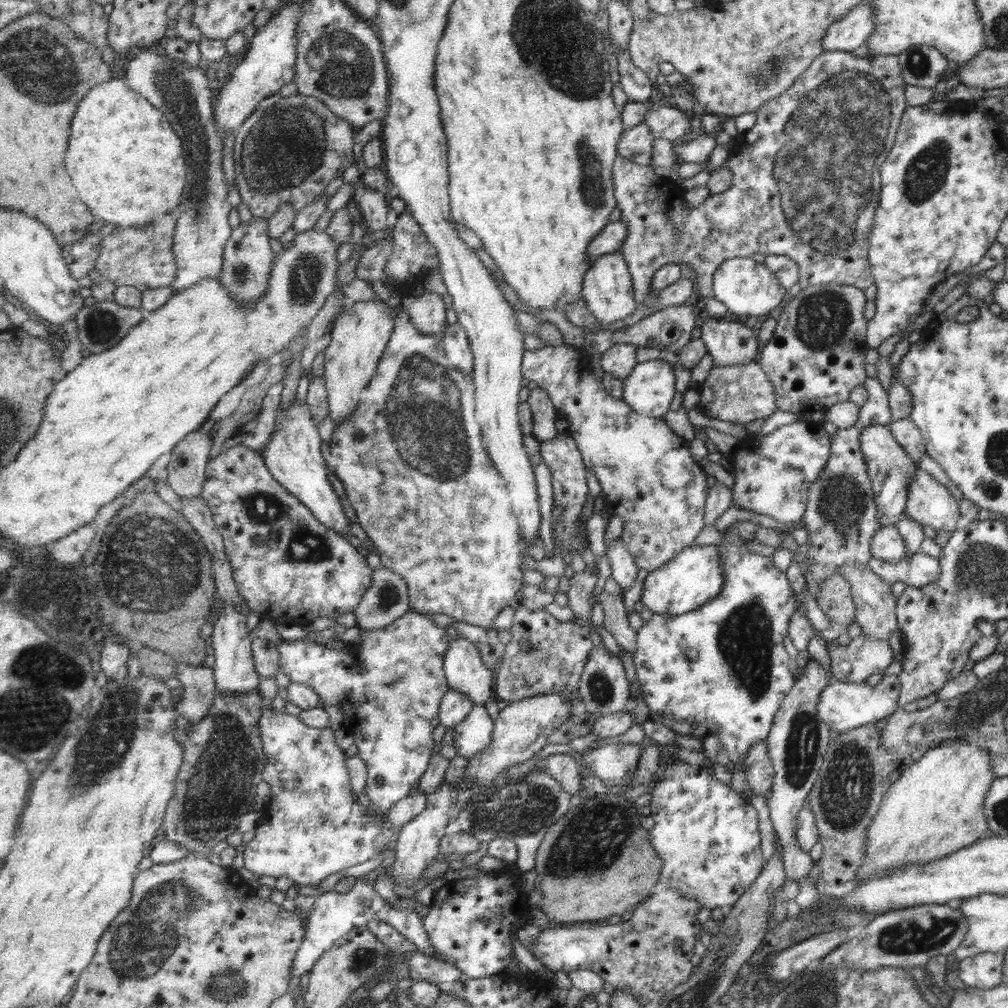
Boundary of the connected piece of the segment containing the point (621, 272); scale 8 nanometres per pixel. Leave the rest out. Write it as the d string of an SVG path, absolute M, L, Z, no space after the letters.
M621 251L595 258L585 275L583 298L587 301L590 312L602 322L605 328L617 320L625 321L631 314L637 312L639 304L636 301L632 271Z

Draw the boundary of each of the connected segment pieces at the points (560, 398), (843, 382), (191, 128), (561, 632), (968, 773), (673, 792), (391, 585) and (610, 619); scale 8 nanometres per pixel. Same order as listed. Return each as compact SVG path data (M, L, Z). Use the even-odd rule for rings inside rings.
M565 344L565 346L557 346L557 348L555 348L555 346L545 346L536 351L526 350L524 352L522 368L524 378L527 378L529 381L533 380L539 387L544 388L547 391L547 394L551 397L553 404L557 407L559 416L567 417L567 431L573 434L572 437L576 440L576 443L584 456L585 464L593 471L598 482L601 484L606 496L606 502L611 503L615 515L622 516L626 520L625 532L623 532L620 538L623 541L623 544L625 544L625 548L629 550L629 553L637 562L637 567L648 572L655 572L659 570L659 568L664 567L667 563L671 562L671 560L676 559L685 548L695 545L695 538L701 534L701 528L703 528L703 500L706 499L705 494L708 494L708 492L707 482L705 482L707 476L703 474L703 468L701 468L701 466L697 464L697 461L693 460L693 456L691 456L691 450L689 450L689 448L691 448L691 441L685 440L685 438L679 437L675 434L675 432L665 424L663 417L647 416L635 412L624 400L619 400L617 397L611 396L611 394L609 394L604 388L602 379L593 375L591 356L583 350L579 350L573 346L568 346L567 344Z
M825 283L802 288L783 308L775 321L775 328L767 342L760 344L757 362L772 384L776 410L793 412L815 412L825 410L832 404L845 402L853 387L866 379L864 357L866 322L863 318L865 306L863 291L849 284Z
M148 48L135 51L135 57L131 58L126 65L126 79L129 86L140 93L145 99L152 102L155 108L161 109L170 116L169 123L173 129L180 134L184 142L184 156L187 158L189 183L184 190L184 199L181 208L177 208L177 224L175 244L176 263L179 268L176 279L170 284L176 292L184 291L205 278L218 278L224 267L224 248L231 238L231 224L229 216L233 206L228 200L231 188L225 183L225 172L223 172L223 134L221 134L215 117L215 95L209 88L208 63L200 65L187 65L169 56L152 52Z
M516 605L516 616L511 632L511 640L505 646L505 652L495 670L496 697L507 704L538 695L553 694L575 698L575 691L580 689L581 680L589 657L595 647L589 627L579 626L575 620L561 622L547 611L533 612L527 606ZM521 640L527 640L529 649L521 650Z
M956 738L926 750L917 761L912 761L907 768L904 768L897 780L885 791L876 815L866 828L864 859L856 870L857 883L869 880L878 874L886 874L906 864L923 864L937 860L969 846L979 838L984 838L985 830L988 828L982 807L984 794L990 788L992 780L999 778L992 772L990 756L986 748L977 748Z
M673 760L664 770L662 780L652 790L649 814L655 821L653 846L664 860L660 882L667 888L684 892L688 898L700 900L705 909L720 907L728 909L760 874L763 855L759 852L759 835L756 810L747 804L730 786L721 784L703 764L694 765L682 760Z
M385 567L375 569L373 584L354 614L358 626L373 630L390 626L410 610L410 592L405 578Z
M603 591L598 598L598 602L604 611L603 626L616 638L621 648L634 653L637 650L638 631L629 626L623 593L614 594Z

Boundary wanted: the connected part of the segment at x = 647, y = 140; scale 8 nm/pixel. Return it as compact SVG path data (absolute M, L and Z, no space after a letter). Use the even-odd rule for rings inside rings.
M643 122L633 128L629 128L621 136L619 154L636 161L637 164L655 166L652 161L653 149L655 146L655 133L651 126Z

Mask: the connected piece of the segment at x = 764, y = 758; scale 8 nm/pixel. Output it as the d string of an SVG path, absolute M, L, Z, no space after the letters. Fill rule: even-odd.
M759 741L749 747L747 758L743 759L742 764L744 777L750 790L756 795L763 795L766 798L773 778L766 744Z

